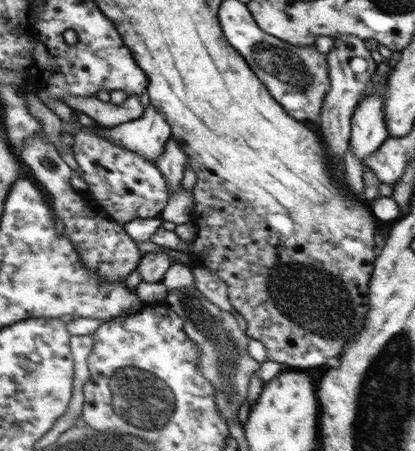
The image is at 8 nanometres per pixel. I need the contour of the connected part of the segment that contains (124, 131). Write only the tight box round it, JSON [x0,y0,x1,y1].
[102,103,172,162]

